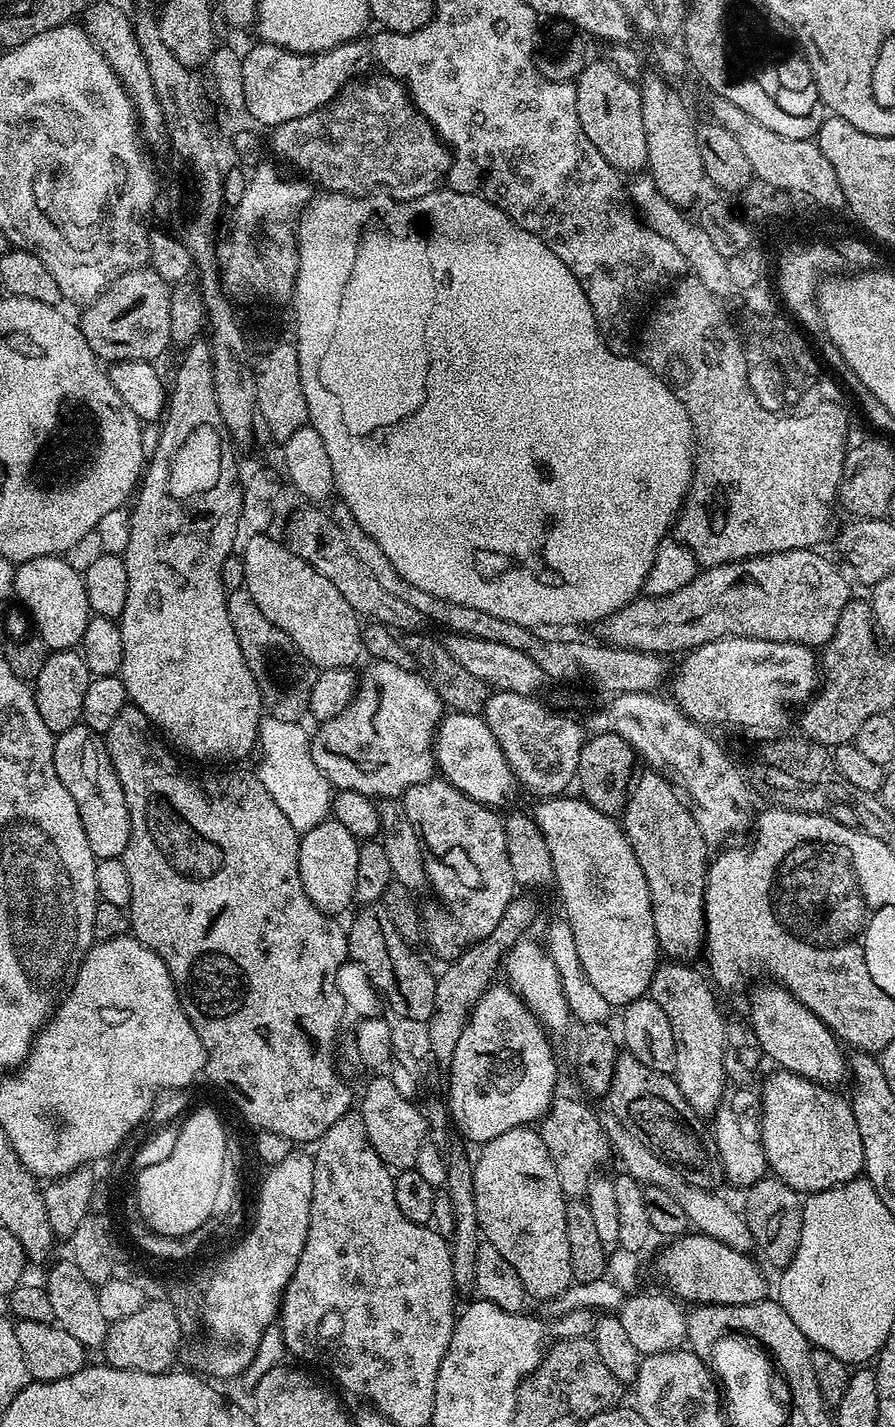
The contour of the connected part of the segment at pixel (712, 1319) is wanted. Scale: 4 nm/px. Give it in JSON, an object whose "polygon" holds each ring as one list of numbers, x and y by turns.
{"polygon":[[765,1298,754,1302,753,1304,697,1304,685,1315,686,1324,686,1344,691,1351,697,1354,707,1353,715,1344,724,1336,739,1334,745,1338,751,1338,767,1355,770,1357,773,1365,780,1360,790,1359,792,1366,792,1358,799,1360,805,1359,806,1353,809,1351,810,1345,808,1339,802,1334,802,1330,798,1330,798,1326,794,1326,794,1322,790,1318,790,1314,786,1314,786,1310,775,1299]]}

